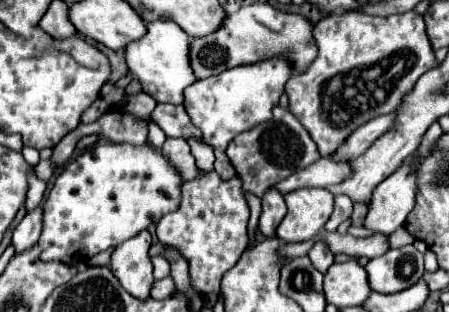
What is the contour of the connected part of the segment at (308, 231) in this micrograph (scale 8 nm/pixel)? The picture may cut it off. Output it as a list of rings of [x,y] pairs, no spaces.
[[[297,189],[285,195],[287,215],[277,229],[281,243],[299,243],[317,237],[333,213],[333,195],[327,189]]]

